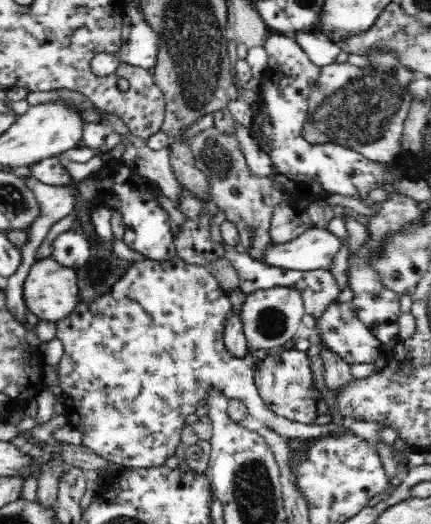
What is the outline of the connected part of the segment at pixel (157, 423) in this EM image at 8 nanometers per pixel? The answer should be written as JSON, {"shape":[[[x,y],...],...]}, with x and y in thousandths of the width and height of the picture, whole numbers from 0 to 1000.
{"shape":[[[411,487],[385,498],[357,498],[343,492],[302,502],[302,510],[290,515],[285,527],[260,546],[255,559],[227,567],[223,574],[204,578],[181,578],[174,594],[160,605],[153,605],[128,616],[130,639],[146,658],[146,677],[130,697],[135,702],[135,731],[144,739],[144,756],[153,761],[155,788],[151,798],[155,807],[167,811],[172,819],[190,828],[193,849],[206,853],[218,865],[232,868],[241,876],[258,880],[262,885],[290,891],[371,891],[383,887],[385,876],[394,868],[406,868],[408,853],[420,845],[420,819],[427,815],[429,800],[443,788],[452,788],[459,767],[476,761],[480,746],[492,740],[506,740],[510,750],[520,752],[529,761],[552,761],[564,765],[575,779],[585,796],[599,803],[615,805],[615,809],[645,824],[659,838],[696,836],[710,840],[719,836],[745,836],[747,832],[763,832],[766,823],[775,823],[775,805],[754,809],[724,809],[710,811],[687,803],[673,803],[661,796],[640,792],[599,750],[589,710],[582,693],[571,683],[538,681],[524,666],[517,632],[522,626],[520,605],[536,588],[536,569],[522,552],[508,542],[508,536],[487,521],[480,508],[432,502],[420,496]]]}

